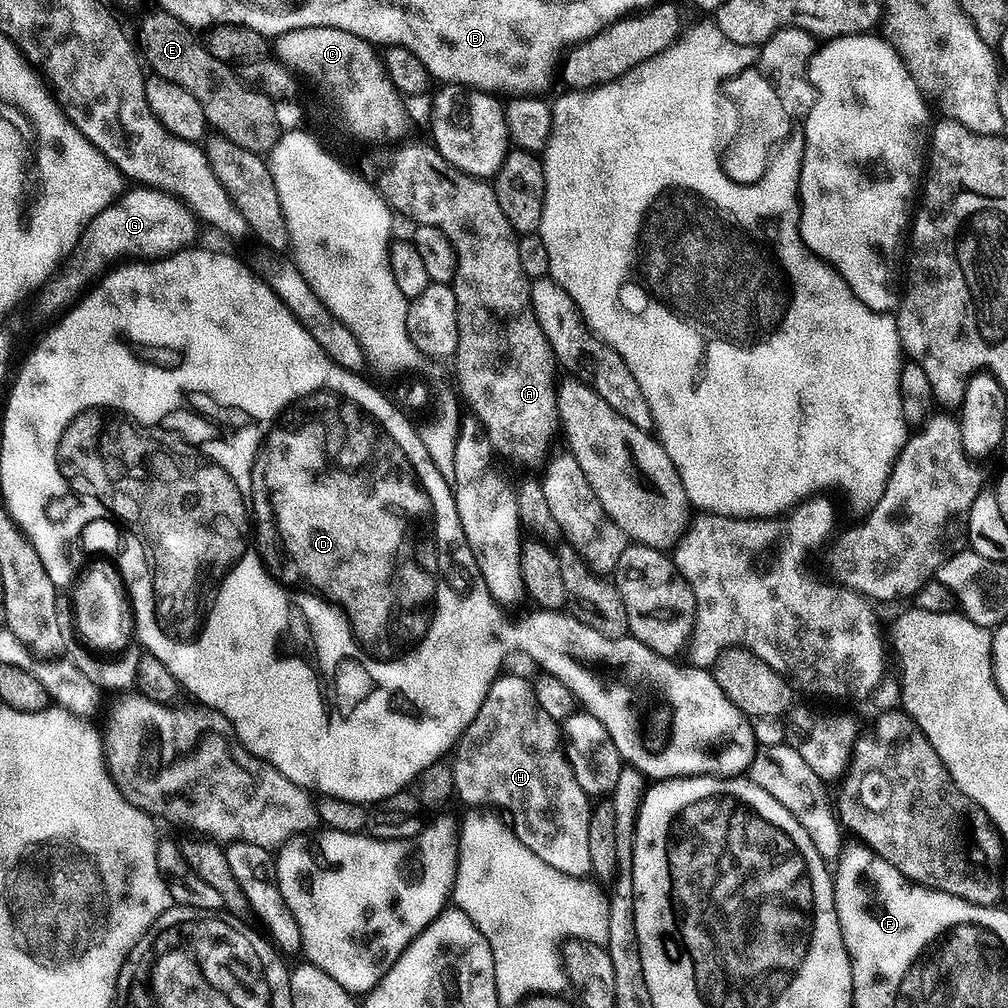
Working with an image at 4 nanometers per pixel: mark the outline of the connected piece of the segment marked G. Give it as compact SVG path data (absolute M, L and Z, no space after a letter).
M129 187L116 197L114 203L106 206L102 214L94 217L86 230L82 230L74 250L63 261L51 283L43 289L41 306L48 312L56 313L67 309L80 299L97 277L125 258L159 258L193 247L197 243L196 224L196 213L179 197L157 188Z

